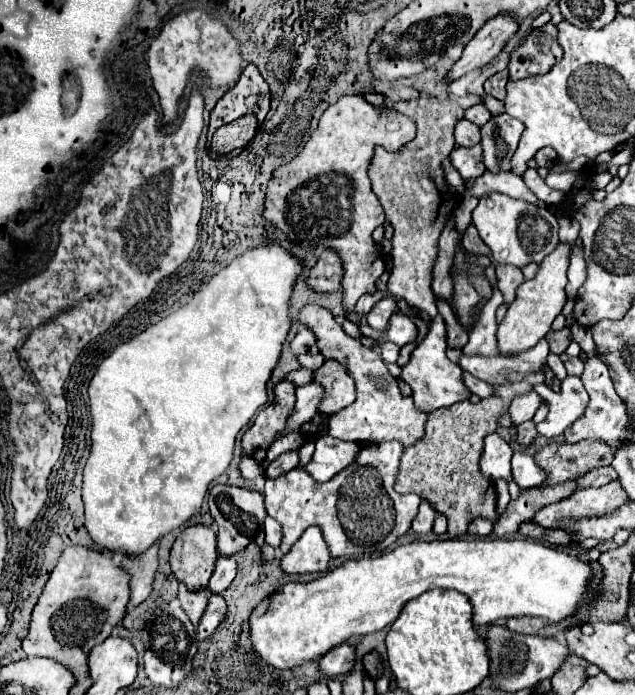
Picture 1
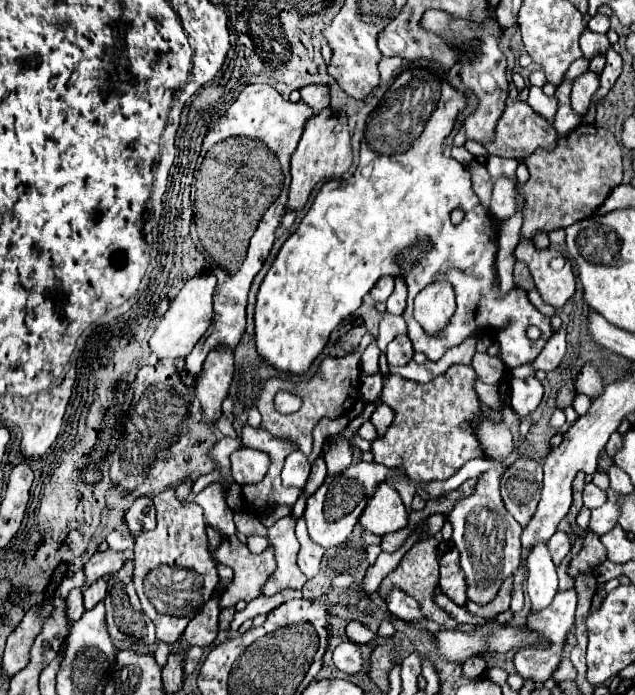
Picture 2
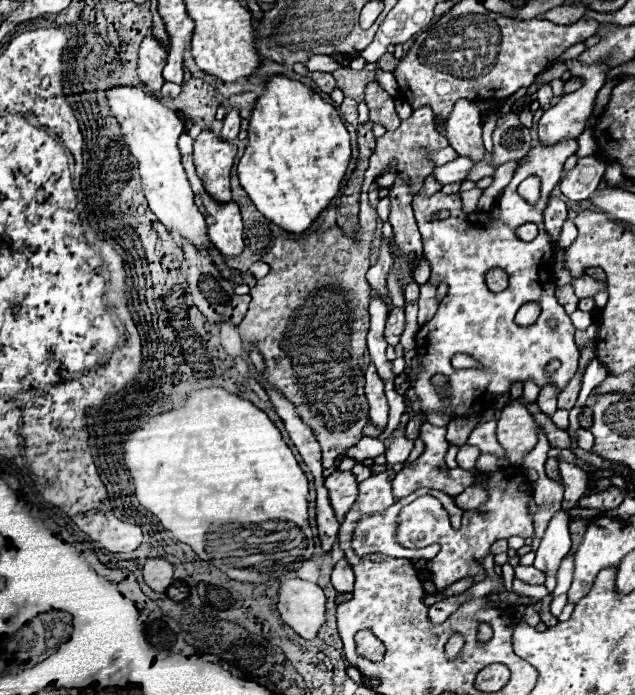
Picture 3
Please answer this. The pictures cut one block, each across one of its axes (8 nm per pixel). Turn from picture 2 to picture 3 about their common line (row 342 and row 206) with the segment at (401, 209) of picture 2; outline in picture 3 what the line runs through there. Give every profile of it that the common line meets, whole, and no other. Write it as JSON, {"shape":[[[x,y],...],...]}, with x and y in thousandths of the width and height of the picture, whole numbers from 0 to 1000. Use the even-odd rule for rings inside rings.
{"shape":[[[425,109],[416,121],[416,132],[406,138],[397,155],[391,178],[391,210],[375,233],[375,256],[391,276],[400,296],[431,322],[454,334],[479,334],[532,279],[535,262],[551,233],[551,193],[535,173],[526,153],[513,150],[488,124],[457,115],[450,109]],[[907,201],[882,204],[872,213],[847,204],[847,210],[831,219],[825,236],[816,239],[806,262],[791,273],[791,291],[781,291],[787,299],[787,317],[775,317],[769,328],[740,322],[740,308],[728,305],[721,279],[702,282],[690,276],[677,285],[652,285],[649,299],[665,337],[668,368],[674,368],[680,380],[677,409],[706,409],[706,423],[693,435],[687,455],[655,481],[655,515],[665,524],[665,535],[655,547],[655,567],[661,573],[665,593],[709,593],[712,599],[756,596],[756,590],[772,584],[781,570],[800,564],[809,550],[841,547],[847,555],[872,550],[879,561],[885,561],[904,541],[913,515],[913,504],[904,495],[904,469],[898,455],[876,435],[869,388],[838,386],[857,386],[869,377],[863,374],[863,368],[869,368],[869,351],[863,348],[863,337],[857,331],[854,305],[863,294],[869,271],[885,256],[891,227],[901,224],[907,213]],[[831,253],[850,256],[850,291],[841,296],[828,294],[828,288],[813,279],[816,265]],[[693,302],[709,302],[709,311],[683,317],[683,308]],[[828,319],[841,319],[850,331],[847,342],[838,348],[822,348],[809,337],[809,331]],[[772,386],[794,386],[800,391],[803,403],[794,420],[778,423],[762,412],[762,394]],[[828,435],[847,435],[854,440],[854,452],[847,455],[847,463],[822,472],[809,463],[809,455]],[[866,458],[876,460],[876,475],[866,472]],[[721,506],[753,518],[759,529],[712,529],[709,518]],[[872,515],[888,515],[885,527],[876,535],[860,535],[863,521]],[[687,538],[696,538],[706,547],[706,573],[693,573],[693,564],[680,555],[677,544]]]}

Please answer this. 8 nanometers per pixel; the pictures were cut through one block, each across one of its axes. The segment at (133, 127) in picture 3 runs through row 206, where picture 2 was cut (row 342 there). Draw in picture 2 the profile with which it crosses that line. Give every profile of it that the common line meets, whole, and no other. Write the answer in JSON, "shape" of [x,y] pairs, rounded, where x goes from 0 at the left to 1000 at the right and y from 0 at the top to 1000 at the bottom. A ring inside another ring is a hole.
{"shape":[[[318,394],[299,400],[283,423],[268,437],[265,449],[252,460],[243,483],[236,486],[236,501],[252,515],[293,515],[309,492],[321,483],[334,463],[334,423],[340,414],[340,397],[337,394]]]}

